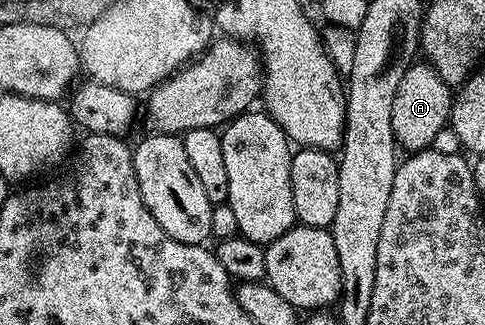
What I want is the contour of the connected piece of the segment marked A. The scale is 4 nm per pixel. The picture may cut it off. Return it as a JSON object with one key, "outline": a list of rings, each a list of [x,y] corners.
{"outline":[[[413,62],[408,65],[402,82],[398,82],[398,94],[394,94],[394,138],[405,153],[423,152],[437,143],[436,135],[449,127],[452,119],[453,89],[427,62]]]}

